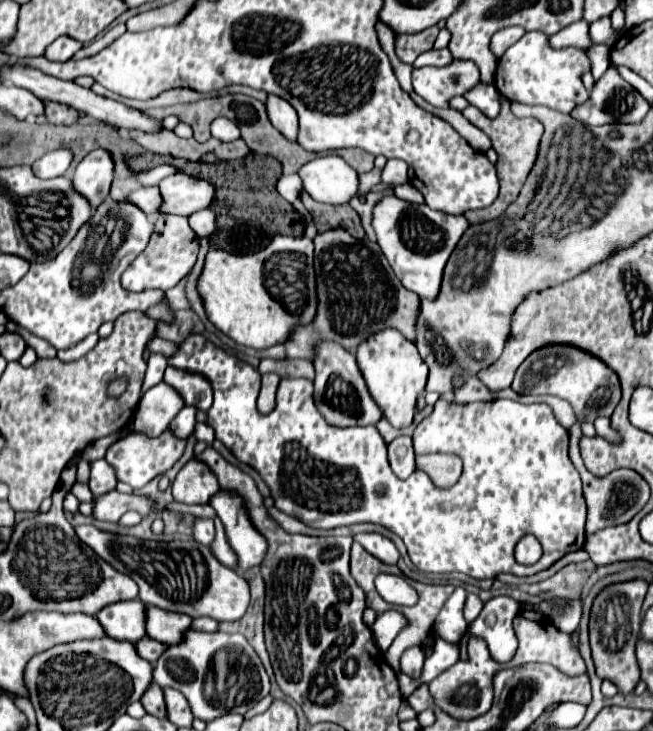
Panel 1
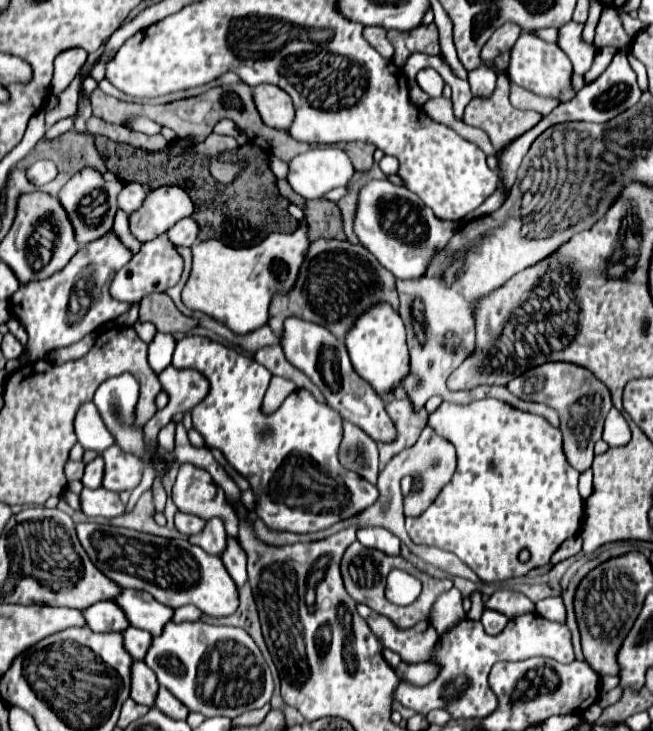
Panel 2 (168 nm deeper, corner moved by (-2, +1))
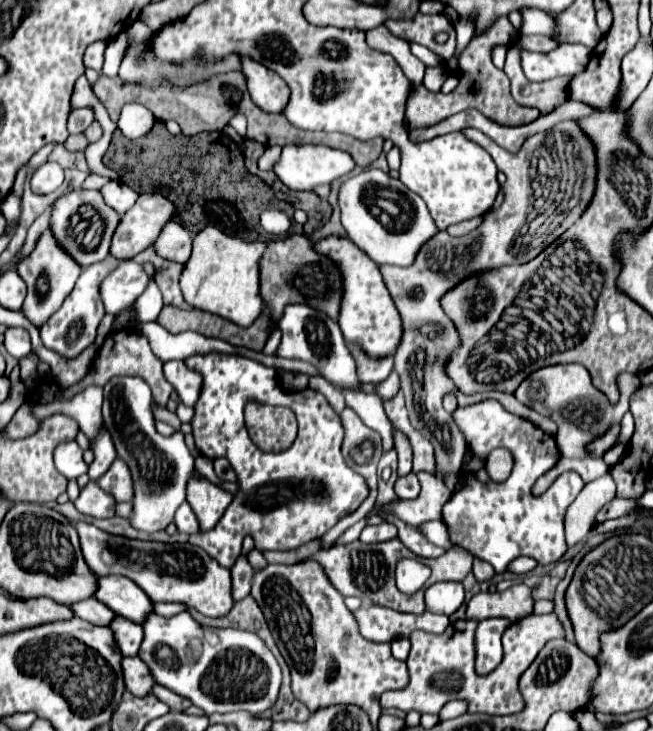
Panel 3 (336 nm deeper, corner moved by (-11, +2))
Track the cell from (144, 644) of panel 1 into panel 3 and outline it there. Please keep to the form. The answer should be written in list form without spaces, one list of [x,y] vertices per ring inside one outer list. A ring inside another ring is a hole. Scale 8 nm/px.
[[[116,615],[108,627],[114,633],[114,639],[116,639],[116,645],[118,645],[120,653],[126,655],[126,657],[134,657],[136,651],[140,649],[140,639],[144,637],[142,627],[124,619],[124,617],[120,617],[120,615]]]

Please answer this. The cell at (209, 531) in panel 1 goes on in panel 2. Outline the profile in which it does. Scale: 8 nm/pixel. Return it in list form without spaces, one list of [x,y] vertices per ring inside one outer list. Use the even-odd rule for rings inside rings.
[[[177,512],[175,514],[175,526],[181,534],[185,536],[195,536],[199,532],[203,532],[205,528],[205,520],[199,518],[199,516],[193,516],[193,514],[185,514],[185,512]]]

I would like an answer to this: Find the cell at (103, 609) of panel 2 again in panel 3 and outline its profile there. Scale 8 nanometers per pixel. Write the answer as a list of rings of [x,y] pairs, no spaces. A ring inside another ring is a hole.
[[[90,597],[78,603],[72,603],[70,609],[74,611],[76,617],[92,623],[92,625],[108,625],[114,619],[114,611],[108,611],[108,607],[104,607],[104,603],[100,603],[98,599]]]

